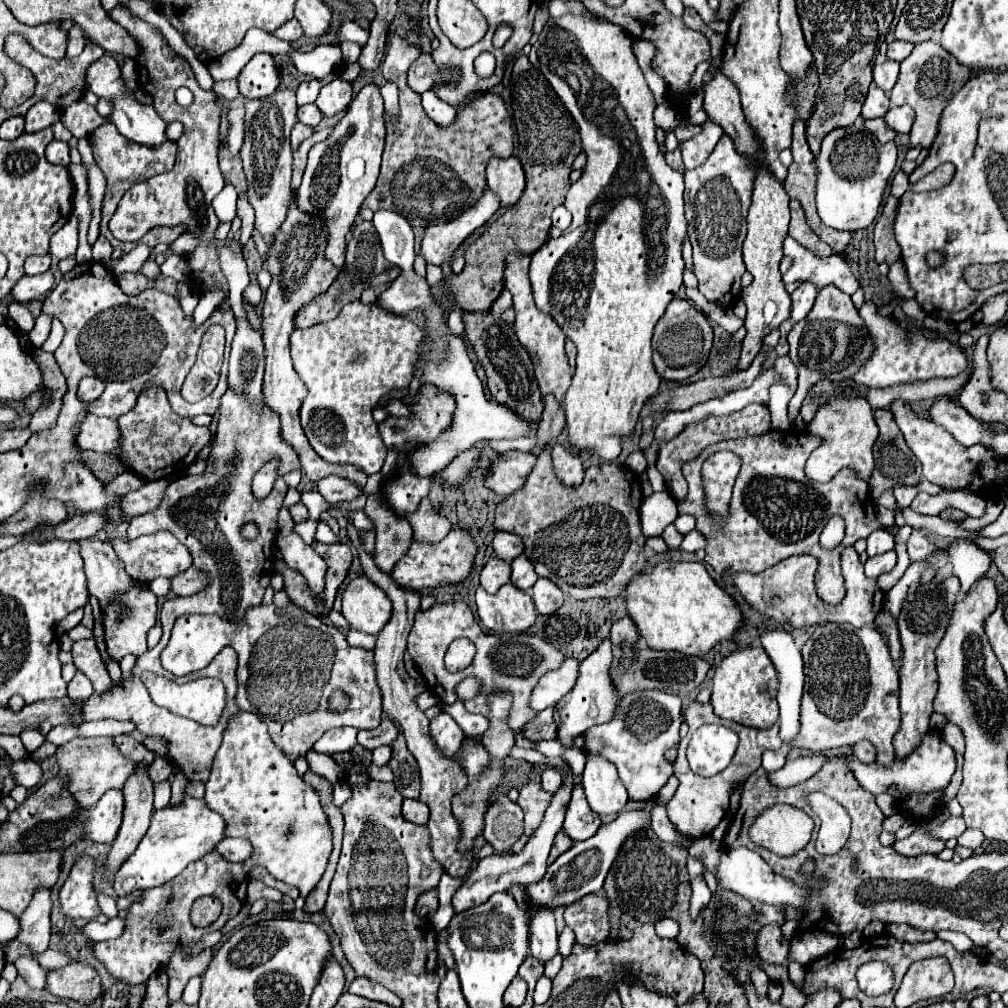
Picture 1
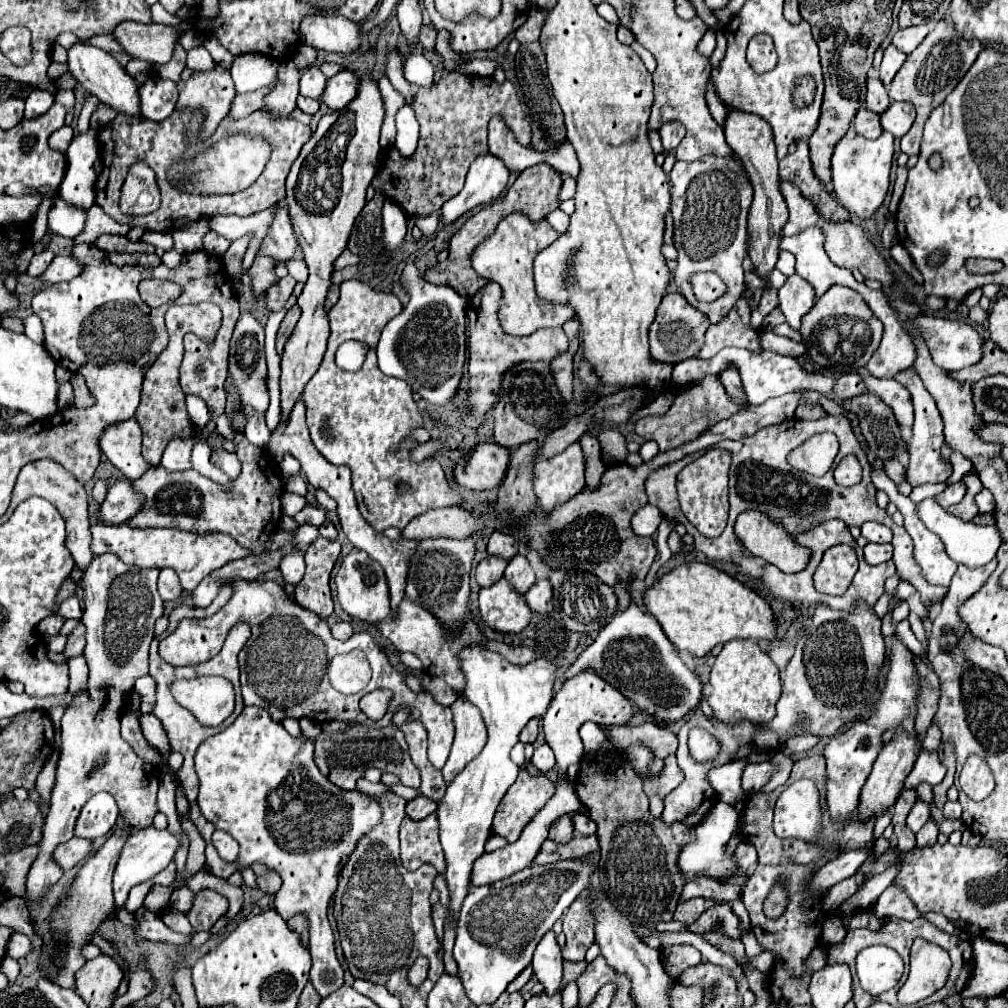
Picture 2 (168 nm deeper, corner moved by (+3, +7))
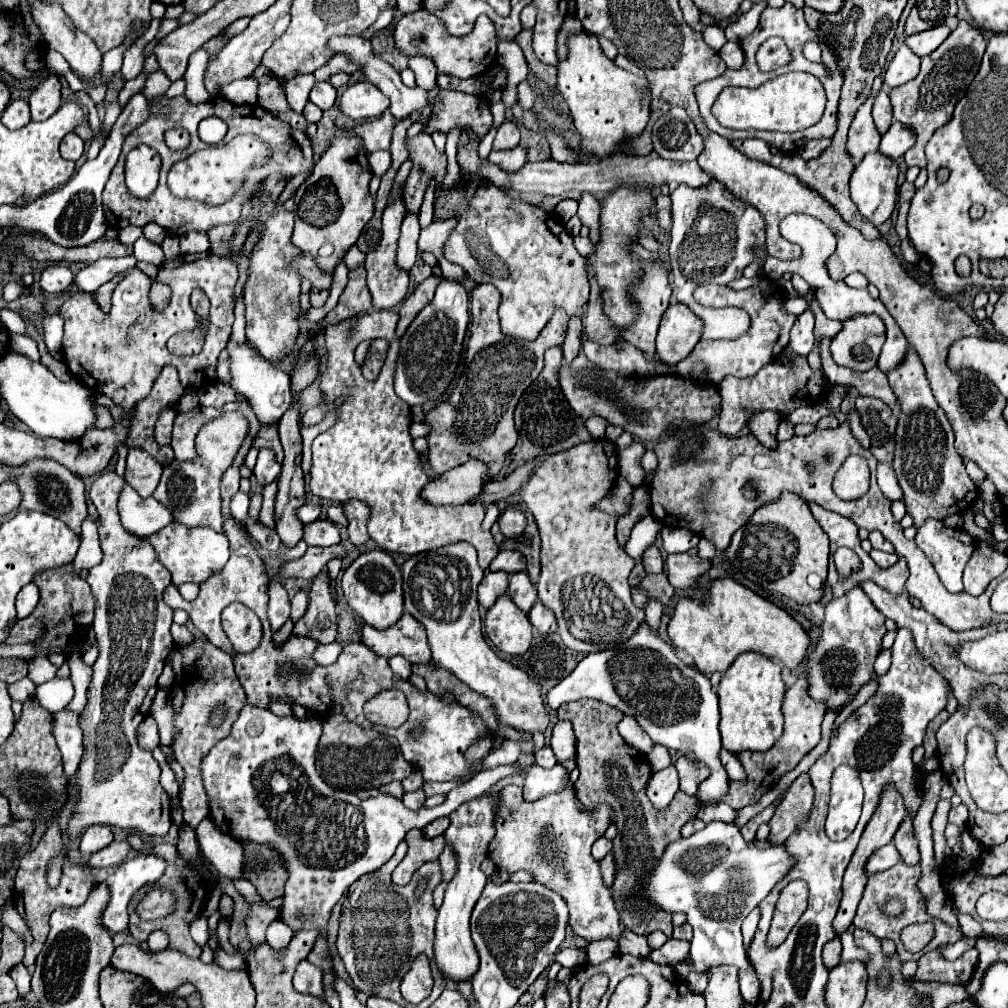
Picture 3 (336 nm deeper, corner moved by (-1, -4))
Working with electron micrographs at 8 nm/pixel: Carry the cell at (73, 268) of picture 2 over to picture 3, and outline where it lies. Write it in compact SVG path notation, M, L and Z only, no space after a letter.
M123 256L123 258L101 258L89 266L85 266L83 270L79 270L79 274L75 276L75 288L83 290L83 292L93 292L97 290L101 284L109 282L115 274L135 268L137 260L135 256Z

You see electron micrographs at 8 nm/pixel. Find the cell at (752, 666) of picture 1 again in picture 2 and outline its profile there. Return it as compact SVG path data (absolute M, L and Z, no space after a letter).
M733 639L725 643L721 653L715 657L709 683L713 691L707 697L707 701L719 721L735 725L737 721L747 719L751 723L761 725L769 723L775 717L775 705L781 697L779 669L755 641Z

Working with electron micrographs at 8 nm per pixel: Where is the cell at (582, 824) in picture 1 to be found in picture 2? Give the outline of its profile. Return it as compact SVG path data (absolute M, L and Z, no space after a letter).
M573 813L573 825L575 825L575 831L579 835L593 835L595 833L595 821L591 821L587 815L583 813Z

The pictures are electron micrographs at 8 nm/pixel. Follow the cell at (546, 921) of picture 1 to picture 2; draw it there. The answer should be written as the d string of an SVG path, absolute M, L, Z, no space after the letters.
M549 931L545 933L543 941L539 941L535 953L533 953L533 971L535 977L545 985L545 991L553 995L559 989L561 983L561 973L563 973L563 957L561 957L561 947L557 945L555 933Z

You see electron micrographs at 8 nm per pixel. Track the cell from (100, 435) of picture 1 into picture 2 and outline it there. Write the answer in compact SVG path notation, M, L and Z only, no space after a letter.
M133 417L119 421L119 425L109 425L99 435L99 449L129 479L137 479L149 469L141 457L141 429Z

